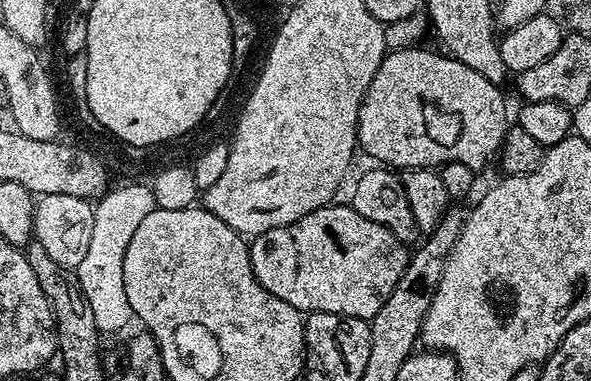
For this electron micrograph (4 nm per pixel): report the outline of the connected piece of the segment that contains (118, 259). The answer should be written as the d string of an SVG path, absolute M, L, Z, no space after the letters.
M150 183L144 184L123 184L120 188L112 187L106 194L98 197L94 205L93 214L93 238L89 241L89 250L85 254L85 259L78 266L77 273L80 288L83 296L92 307L94 321L99 327L100 333L119 332L127 323L132 323L131 307L129 298L125 298L125 278L123 277L123 263L125 262L125 250L133 239L133 230L137 230L137 225L148 216L153 214L155 209L155 199Z

